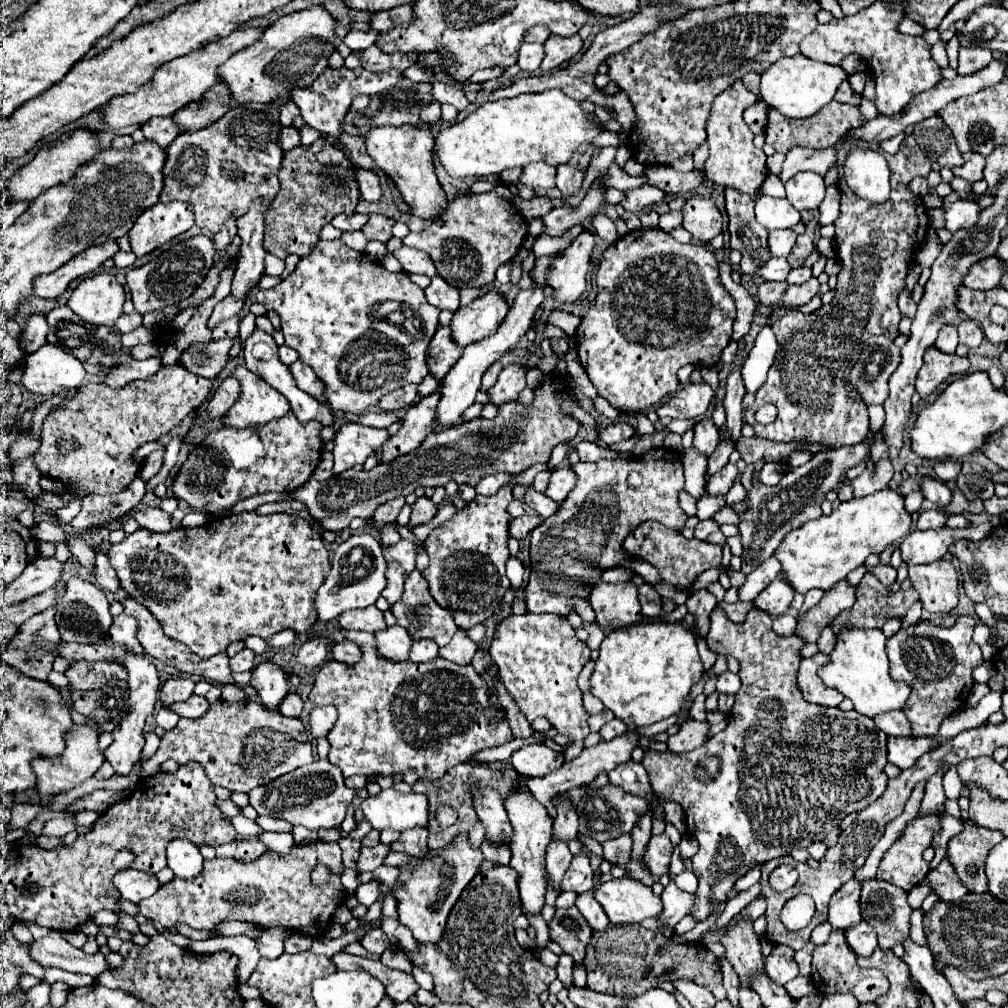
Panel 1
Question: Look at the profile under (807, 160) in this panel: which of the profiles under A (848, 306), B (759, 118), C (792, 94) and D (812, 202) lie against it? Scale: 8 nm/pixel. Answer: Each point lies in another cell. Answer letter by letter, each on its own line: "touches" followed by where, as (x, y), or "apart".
A: touches (836, 156)
B: apart
C: apart
D: touches (805, 170)

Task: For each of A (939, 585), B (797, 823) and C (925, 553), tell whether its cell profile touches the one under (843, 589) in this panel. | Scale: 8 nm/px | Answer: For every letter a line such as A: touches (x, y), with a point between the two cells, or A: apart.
A: apart
B: touches (800, 639)
C: apart

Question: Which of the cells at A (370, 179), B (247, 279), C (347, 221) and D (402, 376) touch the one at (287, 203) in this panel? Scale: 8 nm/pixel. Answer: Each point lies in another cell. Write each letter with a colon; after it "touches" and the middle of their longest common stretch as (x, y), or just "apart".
A: touches (357, 183)
B: touches (264, 229)
C: touches (340, 214)
D: touches (311, 250)

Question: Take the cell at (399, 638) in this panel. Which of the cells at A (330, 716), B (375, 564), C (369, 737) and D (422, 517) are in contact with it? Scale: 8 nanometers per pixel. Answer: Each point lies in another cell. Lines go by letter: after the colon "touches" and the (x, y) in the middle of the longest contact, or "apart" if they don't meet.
A: apart
B: apart
C: touches (381, 657)
D: apart

